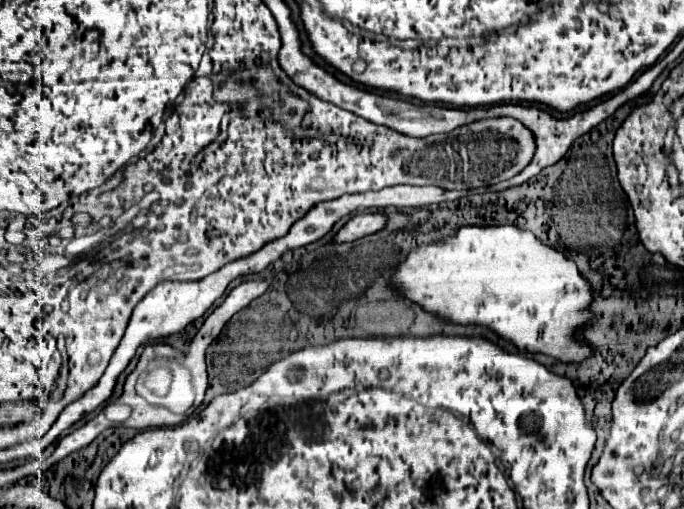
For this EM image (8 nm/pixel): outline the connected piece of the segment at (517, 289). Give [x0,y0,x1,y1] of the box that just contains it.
[392,227,592,363]

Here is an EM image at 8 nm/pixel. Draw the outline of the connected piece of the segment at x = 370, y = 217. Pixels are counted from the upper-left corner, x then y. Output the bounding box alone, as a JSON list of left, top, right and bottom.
[334,213,386,243]

